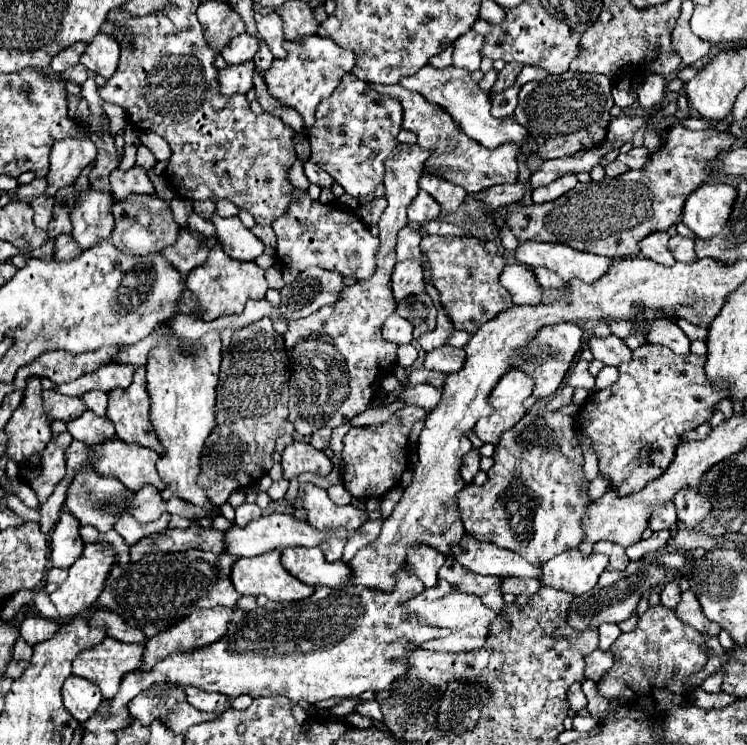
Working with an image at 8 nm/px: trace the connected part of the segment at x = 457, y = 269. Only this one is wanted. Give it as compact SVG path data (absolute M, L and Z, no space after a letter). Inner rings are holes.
M425 236L421 240L421 252L429 260L433 286L439 290L441 304L451 318L455 330L475 334L483 322L497 318L497 314L513 306L511 296L499 284L505 262L501 256L487 254L481 240L457 236Z

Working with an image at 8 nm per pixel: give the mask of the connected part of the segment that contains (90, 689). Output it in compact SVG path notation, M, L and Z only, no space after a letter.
M69 676L65 680L61 694L63 694L65 708L77 722L85 722L91 714L95 714L103 700L101 690L97 686L93 686L89 680L77 678L77 676Z

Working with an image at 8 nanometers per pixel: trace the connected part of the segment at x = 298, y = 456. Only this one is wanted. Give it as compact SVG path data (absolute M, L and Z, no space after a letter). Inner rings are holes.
M295 440L285 448L281 466L285 470L287 480L293 480L303 472L313 472L317 476L327 476L333 468L333 464L325 456L325 452L313 448L307 440Z

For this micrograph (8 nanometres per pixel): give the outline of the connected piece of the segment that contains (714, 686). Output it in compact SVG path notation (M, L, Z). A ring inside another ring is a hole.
M715 672L713 676L709 676L709 678L701 684L701 690L705 690L705 692L721 692L721 680L723 680L723 674Z

